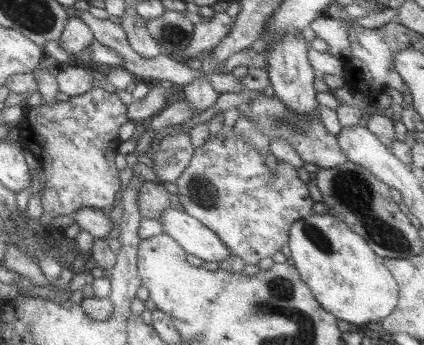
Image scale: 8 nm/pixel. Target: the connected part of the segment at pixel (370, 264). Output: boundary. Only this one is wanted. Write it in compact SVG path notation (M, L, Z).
M329 214L310 215L295 223L289 230L290 259L313 293L313 297L334 317L356 326L378 323L388 317L398 304L399 291L394 277L379 257L366 243L364 237L354 233L342 221Z

